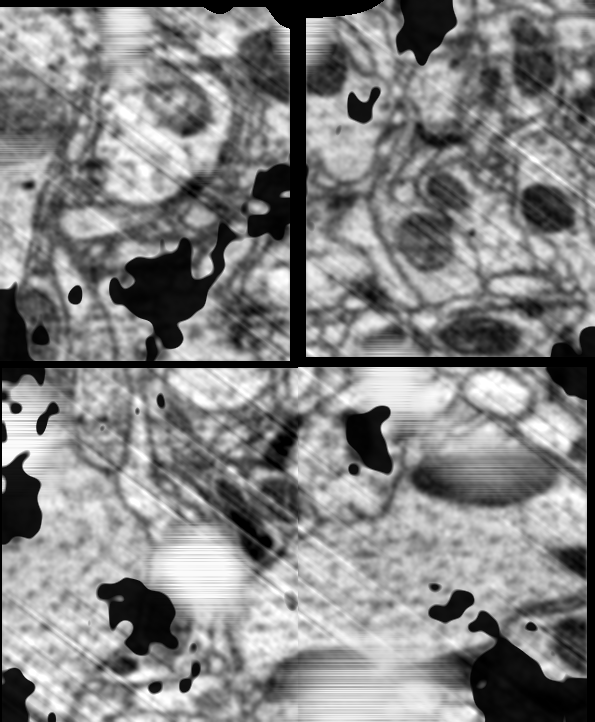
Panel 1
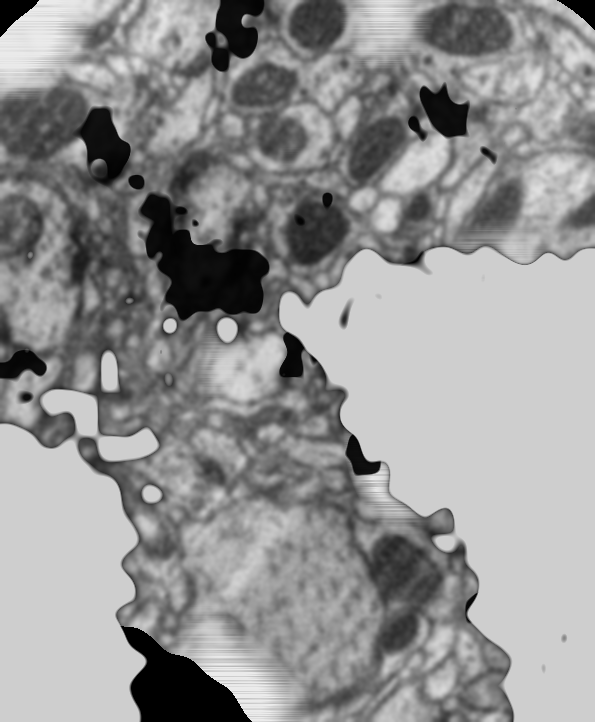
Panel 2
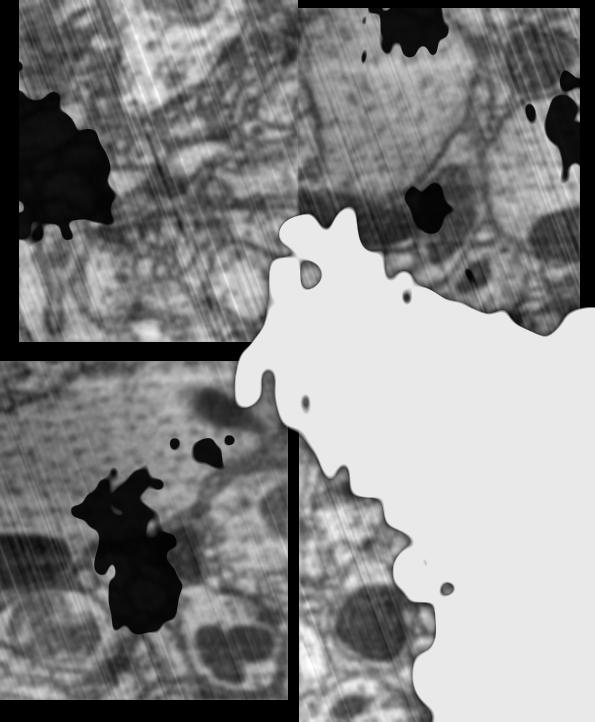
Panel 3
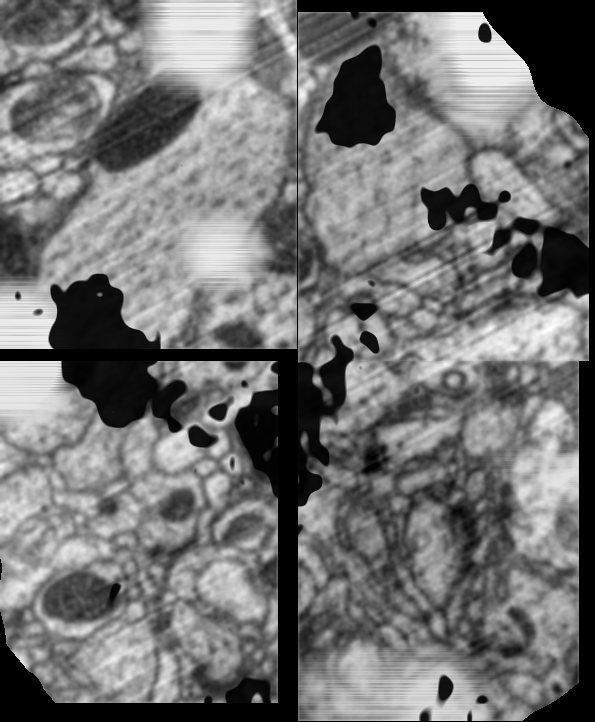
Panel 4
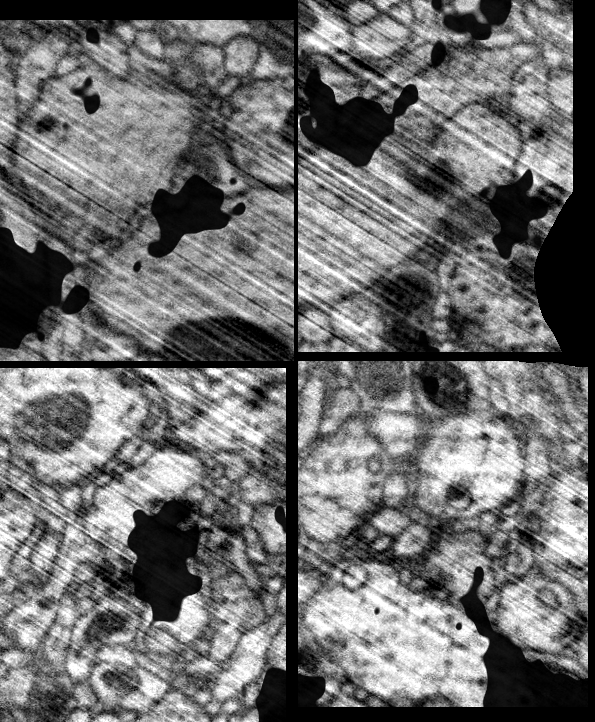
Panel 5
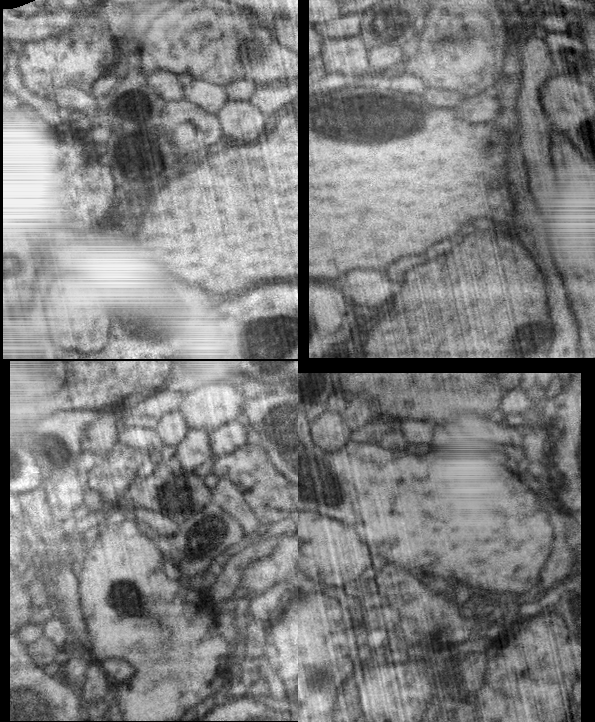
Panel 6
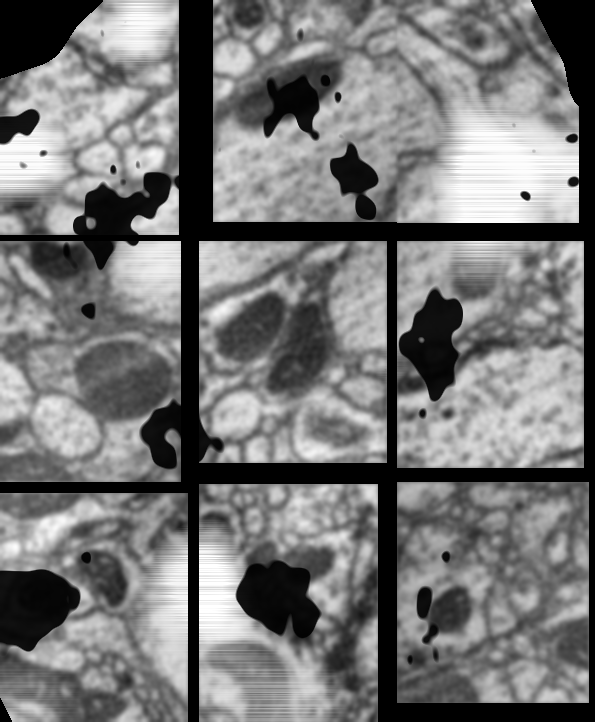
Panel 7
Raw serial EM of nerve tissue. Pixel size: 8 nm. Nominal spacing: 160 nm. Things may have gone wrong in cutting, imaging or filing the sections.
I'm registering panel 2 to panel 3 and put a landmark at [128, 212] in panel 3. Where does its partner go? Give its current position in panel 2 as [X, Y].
[126, 415]

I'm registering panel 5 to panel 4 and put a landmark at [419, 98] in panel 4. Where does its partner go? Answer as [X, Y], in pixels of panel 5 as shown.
[1, 198]

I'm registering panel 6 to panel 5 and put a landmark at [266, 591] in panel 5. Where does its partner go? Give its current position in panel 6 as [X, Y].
[30, 605]

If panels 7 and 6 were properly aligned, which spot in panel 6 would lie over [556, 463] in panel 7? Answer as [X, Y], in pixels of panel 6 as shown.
[480, 587]

